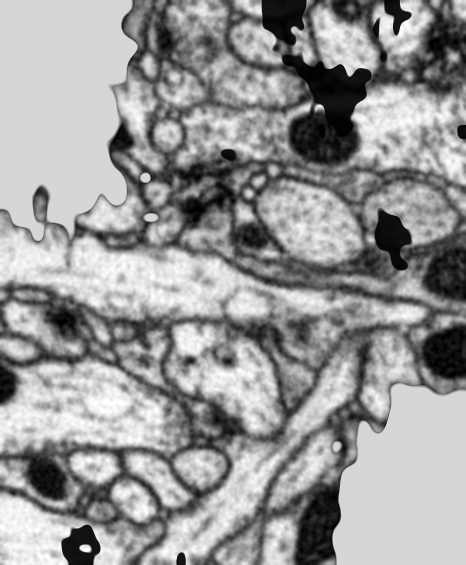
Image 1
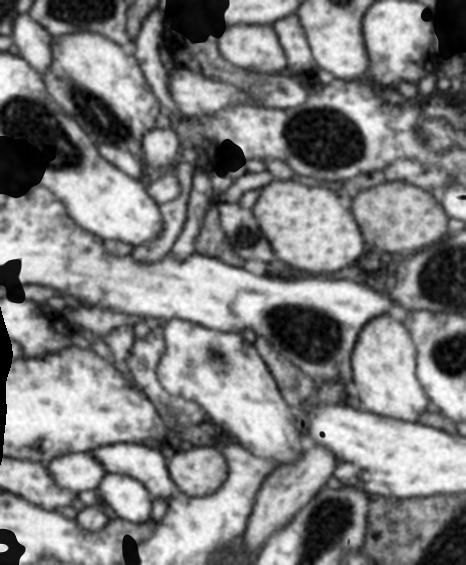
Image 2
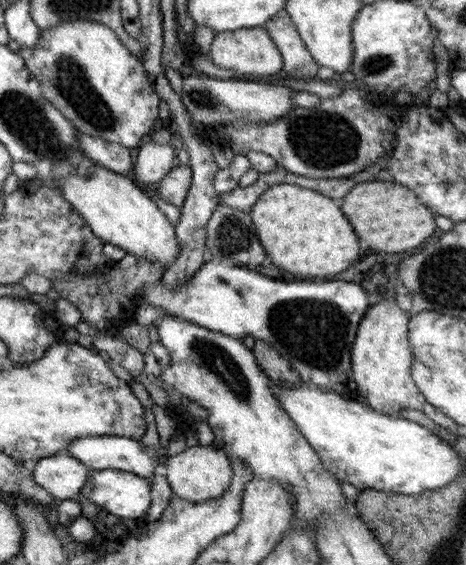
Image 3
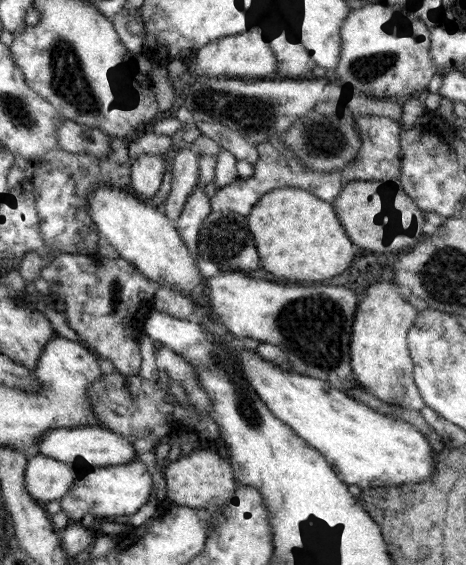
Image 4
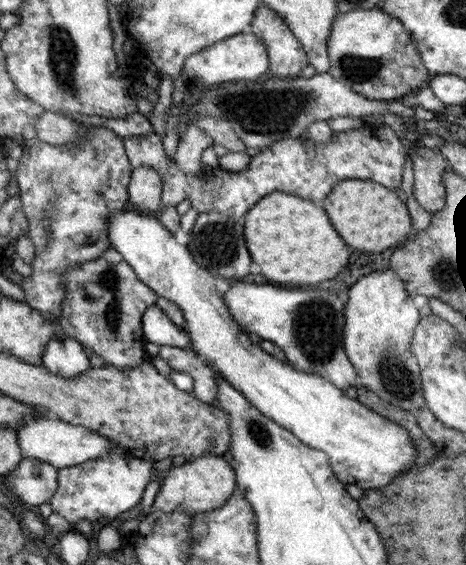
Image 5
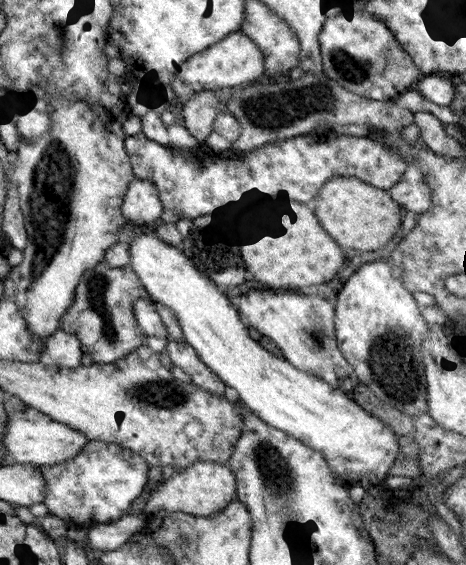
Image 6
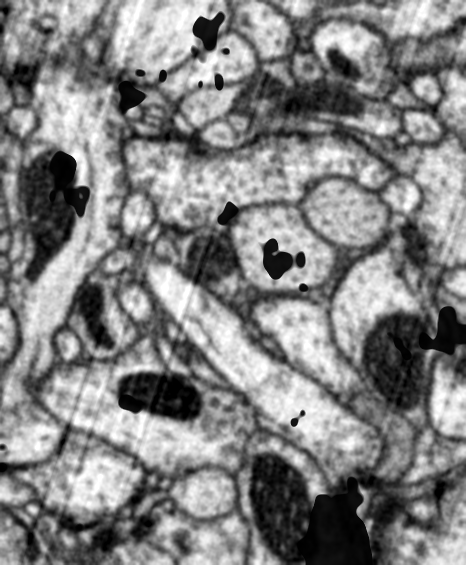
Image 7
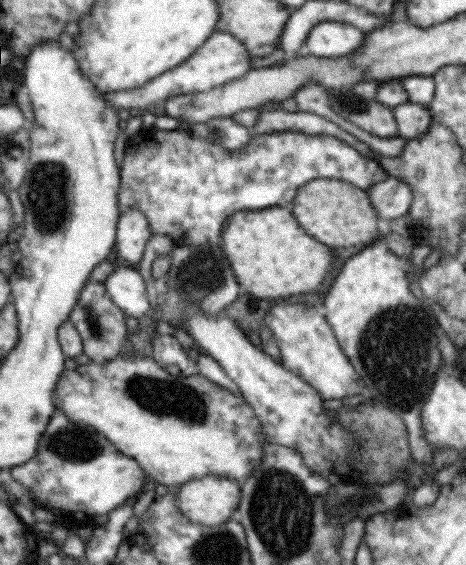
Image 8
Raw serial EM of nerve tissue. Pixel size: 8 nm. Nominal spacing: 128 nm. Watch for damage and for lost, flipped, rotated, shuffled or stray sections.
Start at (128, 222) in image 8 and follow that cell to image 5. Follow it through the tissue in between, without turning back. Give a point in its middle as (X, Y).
(145, 194)

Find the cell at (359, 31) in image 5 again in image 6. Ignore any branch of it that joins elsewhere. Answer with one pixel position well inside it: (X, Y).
(357, 50)

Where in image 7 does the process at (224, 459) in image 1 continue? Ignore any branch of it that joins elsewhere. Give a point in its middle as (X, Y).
(206, 494)

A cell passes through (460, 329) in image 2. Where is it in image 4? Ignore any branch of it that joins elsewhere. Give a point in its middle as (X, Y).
(459, 382)

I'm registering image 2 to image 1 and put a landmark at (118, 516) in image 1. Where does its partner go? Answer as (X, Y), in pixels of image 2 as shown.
(118, 516)

